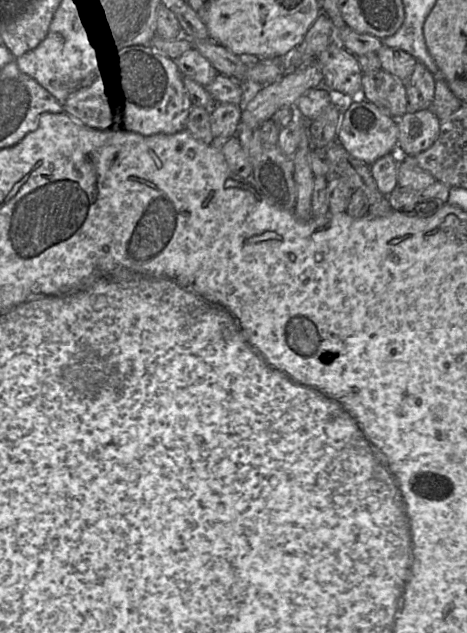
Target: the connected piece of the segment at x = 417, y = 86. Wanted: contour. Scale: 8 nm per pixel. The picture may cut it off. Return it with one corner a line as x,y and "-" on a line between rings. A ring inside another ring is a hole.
417,61
411,77
405,82
408,112
431,108
435,94
436,77
421,62

